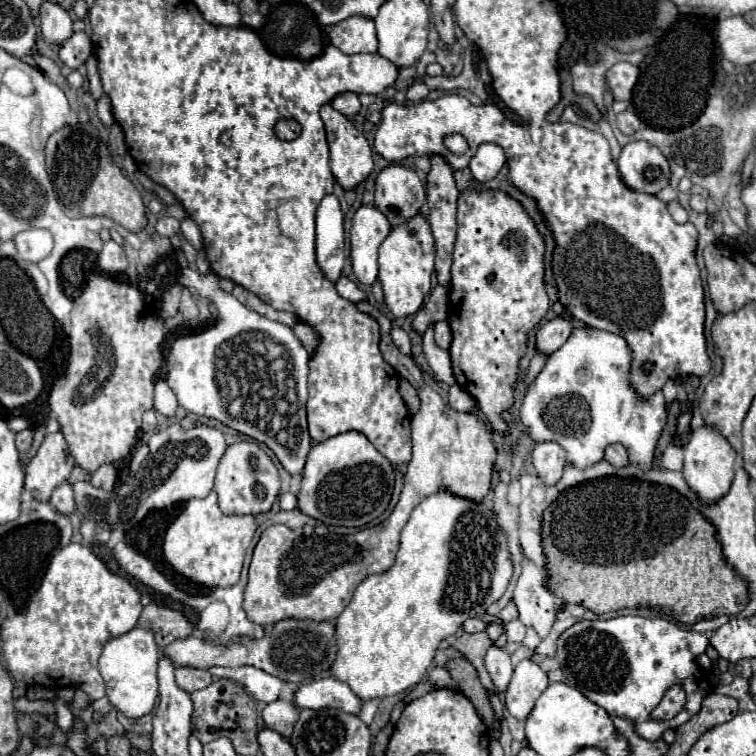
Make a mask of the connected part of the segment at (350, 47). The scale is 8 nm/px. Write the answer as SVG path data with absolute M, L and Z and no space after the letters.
M349 17L329 31L329 41L343 53L377 53L373 19Z

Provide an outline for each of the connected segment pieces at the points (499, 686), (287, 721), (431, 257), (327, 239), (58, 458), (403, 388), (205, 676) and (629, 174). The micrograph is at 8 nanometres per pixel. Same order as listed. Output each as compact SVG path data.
M491 645L491 649L485 655L485 667L493 679L495 693L505 693L505 689L509 687L509 681L511 681L511 673L513 673L513 663L511 663L511 657L507 655L507 651Z
M277 699L269 705L265 705L265 709L263 709L265 727L279 731L283 737L291 737L297 717L299 717L299 709L297 709L297 705L293 705L293 701Z
M417 215L391 229L378 249L378 267L378 279L389 311L395 317L415 315L431 291L431 275L435 271L435 245L427 217Z
M325 195L317 209L317 265L327 279L337 281L345 263L344 213L335 195Z
M49 433L25 467L25 489L29 489L37 501L49 501L53 489L69 477L73 467L75 461L67 451L63 435Z
M401 379L401 383L399 383L399 393L401 393L405 405L409 407L409 411L411 411L411 413L417 413L417 409L419 409L419 397L417 397L415 387L413 387L409 381Z
M177 667L175 679L177 679L177 685L181 689L185 689L187 693L197 691L197 689L205 689L213 683L213 677L207 669L189 669L189 667Z
M631 141L621 149L617 169L631 189L657 195L669 185L669 163L663 153L647 141Z

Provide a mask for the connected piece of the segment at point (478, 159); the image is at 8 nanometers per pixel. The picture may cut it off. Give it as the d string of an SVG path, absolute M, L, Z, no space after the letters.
M483 143L475 157L471 159L469 163L469 169L473 171L473 177L481 183L493 179L499 169L505 165L507 157L505 157L505 151L499 147L499 145L493 145L493 143Z

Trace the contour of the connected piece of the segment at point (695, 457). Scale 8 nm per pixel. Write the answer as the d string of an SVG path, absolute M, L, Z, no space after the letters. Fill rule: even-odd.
M703 425L701 429L695 429L691 433L691 439L685 447L685 451L689 455L685 455L685 467L683 467L683 475L685 481L689 483L689 487L701 497L703 503L713 503L717 499L721 499L733 481L733 465L735 465L735 449L729 445L729 441L715 431L709 425Z

